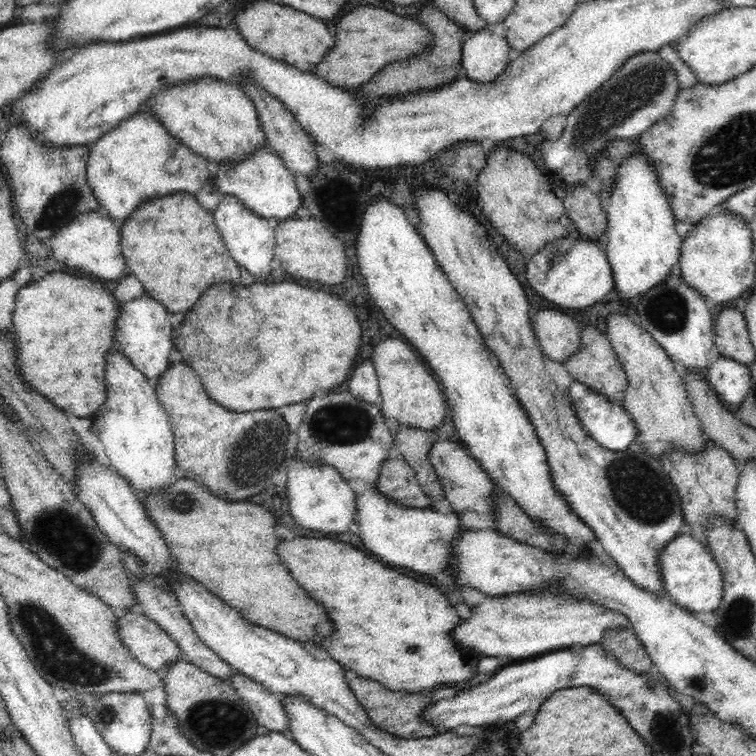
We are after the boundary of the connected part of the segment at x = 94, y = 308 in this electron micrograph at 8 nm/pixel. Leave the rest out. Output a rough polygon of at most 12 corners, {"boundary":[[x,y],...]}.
{"boundary":[[50,272],[23,286],[12,330],[26,382],[92,418],[120,304]]}

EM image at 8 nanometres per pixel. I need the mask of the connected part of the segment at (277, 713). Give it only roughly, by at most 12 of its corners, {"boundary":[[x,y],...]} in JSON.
{"boundary":[[241,673],[226,682],[259,726],[288,735],[282,694]]}

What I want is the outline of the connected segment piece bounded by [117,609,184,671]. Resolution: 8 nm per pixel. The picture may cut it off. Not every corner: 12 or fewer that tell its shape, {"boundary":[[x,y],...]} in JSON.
{"boundary":[[132,609],[117,618],[140,664],[165,670],[184,658],[157,622]]}

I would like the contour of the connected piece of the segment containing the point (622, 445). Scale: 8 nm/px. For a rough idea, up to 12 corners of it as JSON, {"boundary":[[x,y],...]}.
{"boundary":[[573,381],[582,428],[606,450],[626,451],[637,433],[620,402]]}

